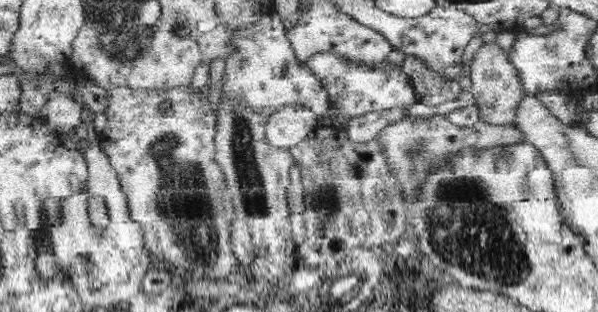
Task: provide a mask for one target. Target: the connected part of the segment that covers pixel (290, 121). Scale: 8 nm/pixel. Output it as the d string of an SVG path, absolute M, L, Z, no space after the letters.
M304 105L283 106L269 116L265 126L267 141L272 146L291 149L318 126L319 120L320 117Z

